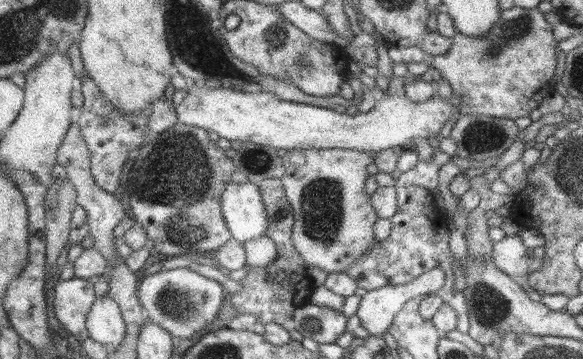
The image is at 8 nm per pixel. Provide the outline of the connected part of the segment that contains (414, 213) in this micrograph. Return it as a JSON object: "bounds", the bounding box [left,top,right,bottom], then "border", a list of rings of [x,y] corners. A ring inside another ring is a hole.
{"bounds":[345,186,469,333],"border":[[[422,186],[396,187],[396,214],[389,220],[392,223],[390,234],[383,241],[372,244],[358,260],[345,269],[345,275],[356,281],[357,287],[366,291],[386,285],[404,285],[416,280],[430,269],[440,269],[446,277],[445,285],[436,291],[457,313],[456,329],[468,333],[469,317],[465,297],[454,289],[455,277],[452,270],[453,253],[448,246],[450,221],[448,215],[434,203],[434,193]]]}

